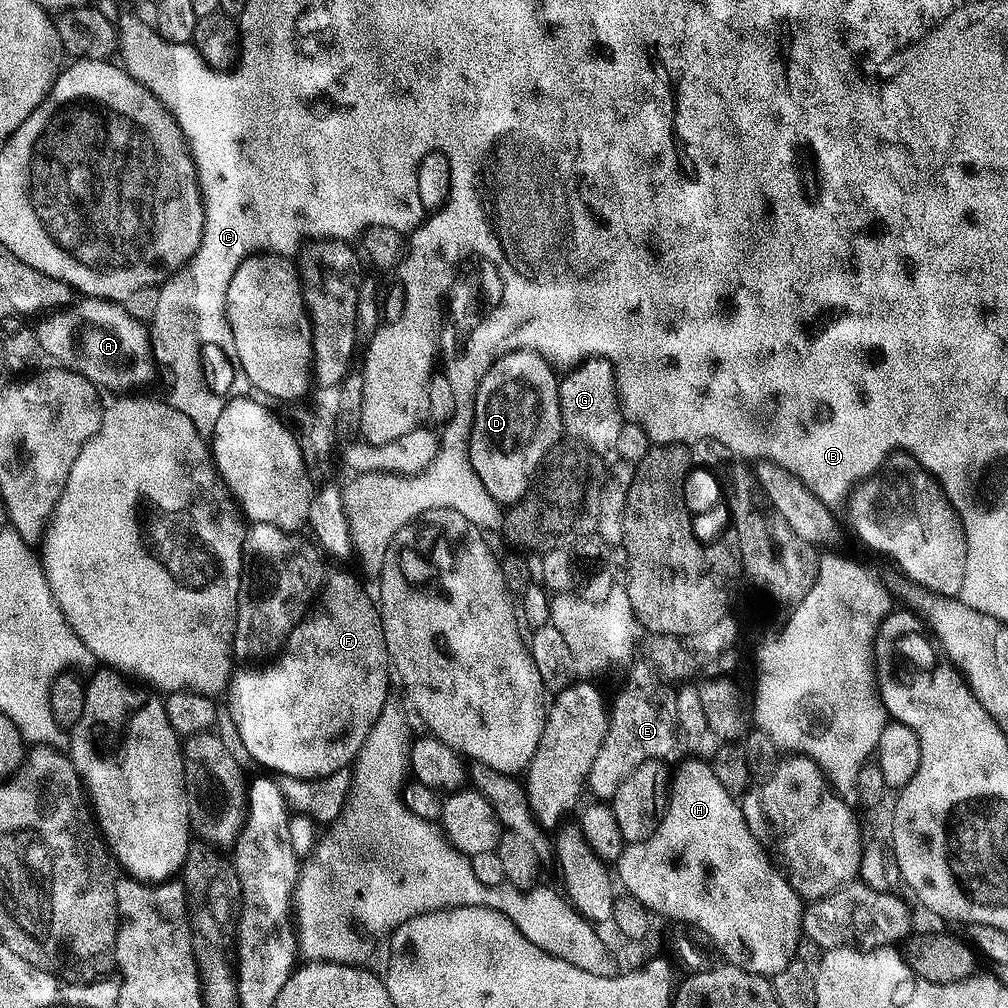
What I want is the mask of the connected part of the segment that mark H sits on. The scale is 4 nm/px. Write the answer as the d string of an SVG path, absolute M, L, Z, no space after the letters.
M707 759L684 760L677 768L674 768L670 776L668 805L664 807L664 814L660 817L660 825L656 827L654 834L650 834L650 838L646 838L642 842L628 844L625 847L618 859L614 861L614 872L618 877L619 887L621 884L624 887L621 889L627 895L638 898L638 902L642 902L642 906L648 909L649 913L656 915L657 912L660 916L669 916L672 922L692 924L698 930L702 930L712 940L717 953L727 963L732 964L736 968L770 978L774 974L778 974L778 970L786 970L788 963L797 959L798 952L796 952L796 947L799 946L800 942L802 943L801 928L803 926L805 901L792 889L788 877L777 867L773 857L765 852L764 847L754 838L754 834L750 834L750 826L746 826L746 818L744 817L741 801L733 793L728 792L718 782L718 778L714 778L714 770Z

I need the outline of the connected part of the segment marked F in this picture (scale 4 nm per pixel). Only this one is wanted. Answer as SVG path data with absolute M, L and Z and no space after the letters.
M336 580L327 585L319 593L318 603L311 614L304 616L300 624L291 630L287 637L287 643L282 651L271 662L263 666L248 666L245 672L237 671L233 675L226 689L226 705L232 712L234 725L238 728L242 743L249 751L251 759L262 767L269 768L272 772L281 772L281 777L292 777L295 780L322 779L322 777L334 774L335 771L349 767L355 761L360 747L366 742L378 714L382 714L384 704L390 699L388 692L388 676L390 680L390 657L384 645L384 628L380 624L380 613L377 605L368 597L367 591L356 580Z

